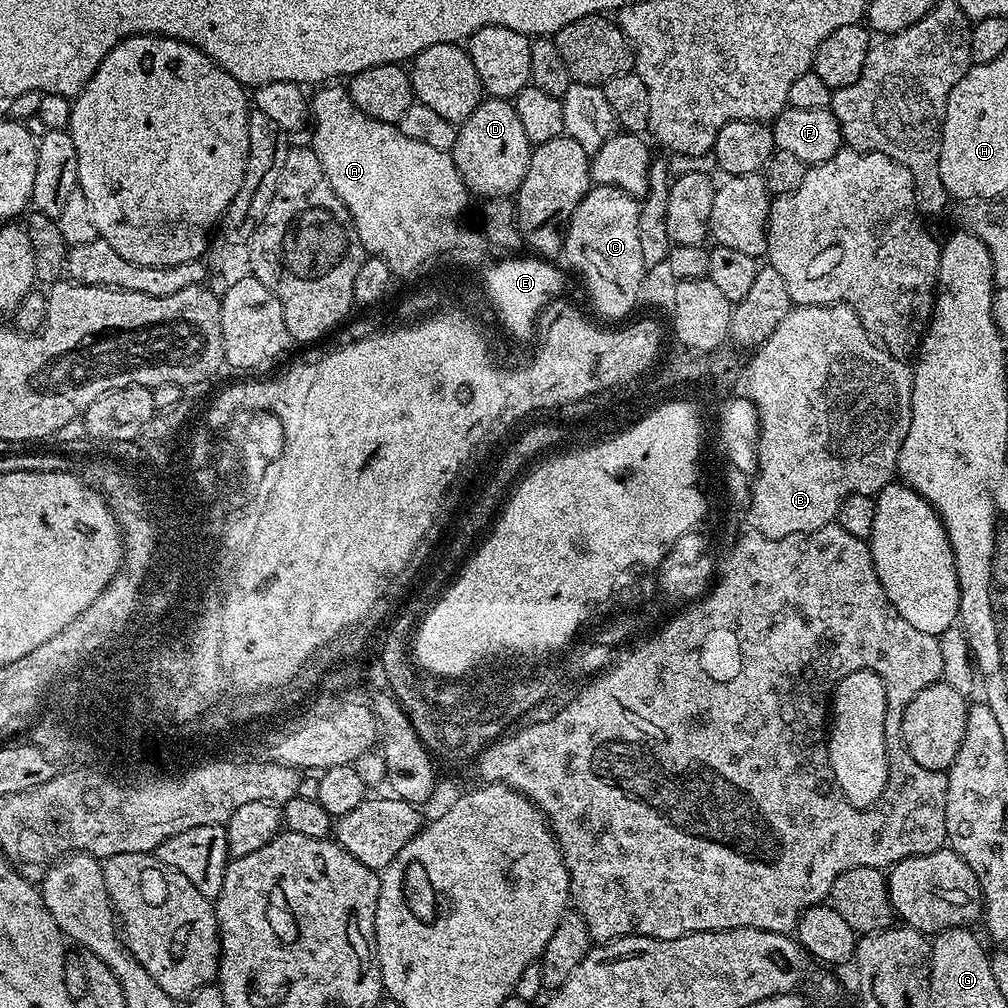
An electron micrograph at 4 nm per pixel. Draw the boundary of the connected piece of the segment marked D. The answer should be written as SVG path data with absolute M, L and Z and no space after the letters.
M484 98L474 114L459 125L450 155L473 197L508 198L522 186L522 178L526 178L533 147L522 130L515 103L512 100Z

